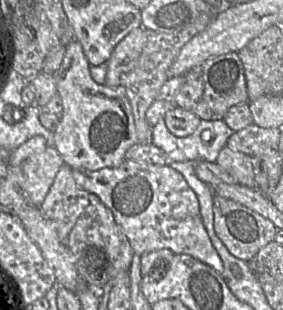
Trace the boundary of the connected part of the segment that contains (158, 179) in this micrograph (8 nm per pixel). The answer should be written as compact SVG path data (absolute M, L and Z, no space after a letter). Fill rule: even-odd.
M125 160L118 167L96 171L73 168L73 177L80 187L97 195L111 210L115 222L128 238L134 255L169 249L173 253L188 254L215 270L222 269L226 280L236 278L231 268L225 268L210 240L196 193L174 168Z

